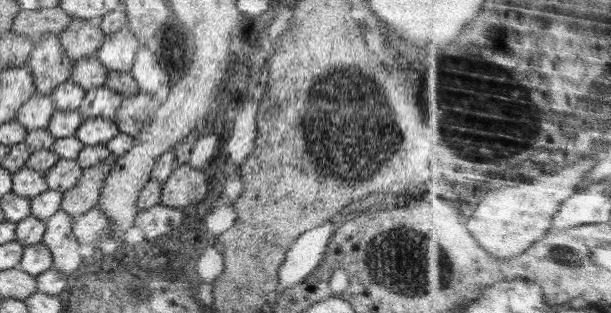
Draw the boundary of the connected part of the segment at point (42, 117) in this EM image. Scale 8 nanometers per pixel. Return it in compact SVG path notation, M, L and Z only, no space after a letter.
M32 95L17 111L16 119L27 129L47 129L56 111L51 96Z

